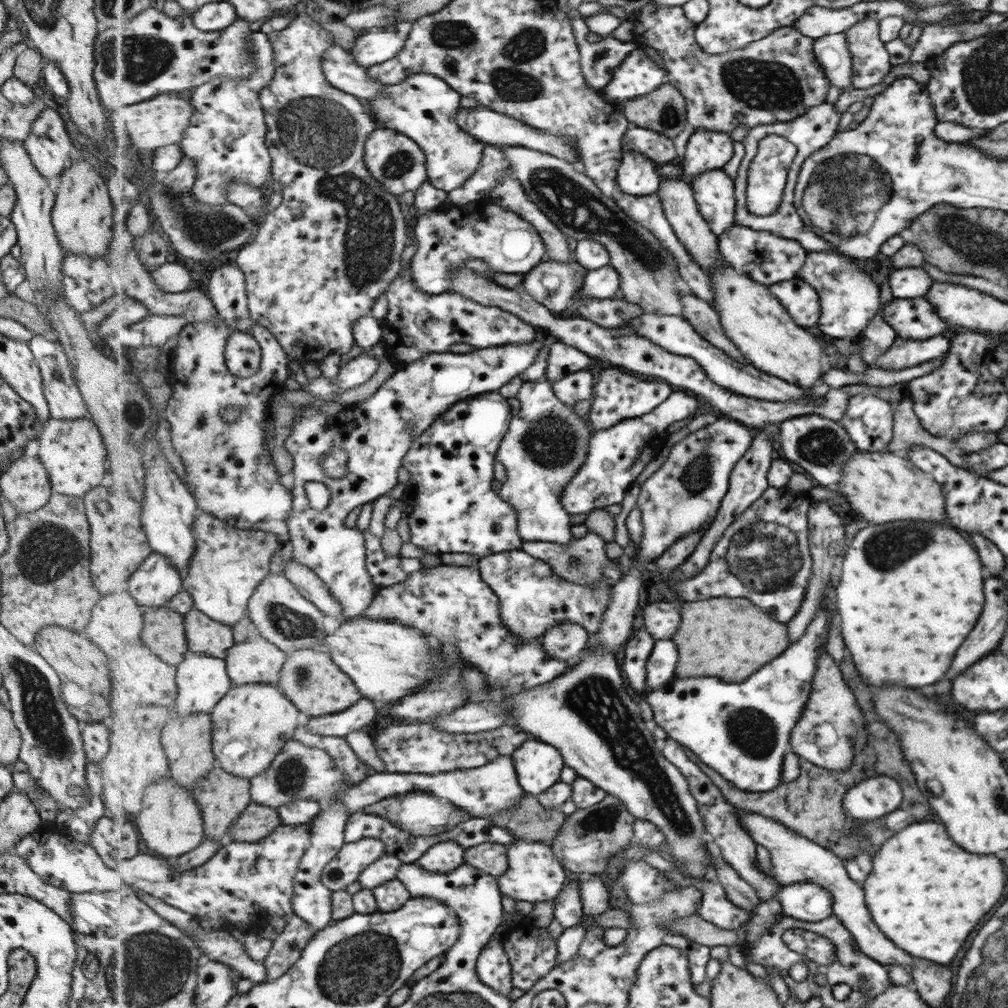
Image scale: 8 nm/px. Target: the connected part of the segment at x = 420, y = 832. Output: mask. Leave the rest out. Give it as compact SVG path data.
M409 792L407 794L397 794L395 798L381 800L373 806L367 806L365 812L371 812L371 815L384 817L393 821L401 829L411 832L415 837L433 837L439 834L453 830L462 822L467 822L472 816L469 812L457 808L446 799L438 798L427 792Z

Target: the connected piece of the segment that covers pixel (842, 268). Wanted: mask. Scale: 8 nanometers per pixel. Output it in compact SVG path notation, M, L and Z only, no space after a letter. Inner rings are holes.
M810 252L806 255L801 273L797 278L803 279L805 284L809 284L818 294L818 301L821 302L821 315L816 327L828 339L857 338L881 310L879 288L869 275L869 271L860 271L841 255Z

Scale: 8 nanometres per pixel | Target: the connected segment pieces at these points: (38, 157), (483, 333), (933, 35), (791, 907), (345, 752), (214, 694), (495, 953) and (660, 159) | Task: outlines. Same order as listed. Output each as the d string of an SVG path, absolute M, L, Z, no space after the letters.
M45 106L31 123L22 145L37 172L56 185L62 170L70 165L73 151L57 110Z
M412 259L402 274L395 278L394 283L388 288L385 295L388 299L388 314L383 320L383 337L386 354L400 367L418 362L428 355L445 354L453 344L469 344L477 349L502 347L511 344L527 344L537 338L537 328L519 319L515 314L495 306L485 306L457 293L445 292L444 294L427 294L415 285L412 272Z
M979 20L946 26L938 23L925 24L906 63L925 62L930 57L941 54L953 43L972 40L985 34L988 28L988 25Z
M795 882L779 889L777 900L781 914L809 923L819 922L833 915L833 897L819 884Z
M303 715L294 739L301 740L303 744L310 745L313 748L326 749L334 757L334 761L339 766L339 769L343 770L343 774L346 774L347 785L359 785L373 774L372 768L361 761L360 756L351 748L346 737L313 734L306 727L307 718L307 716Z
M187 651L185 659L177 665L178 700L175 702L177 712L185 715L209 713L214 711L218 702L233 688L226 659L203 653Z
M492 938L478 960L478 973L482 981L505 996L513 992L512 964L503 941Z
M632 125L623 139L622 150L641 152L643 156L658 164L671 163L679 154L675 150L673 139L653 129Z

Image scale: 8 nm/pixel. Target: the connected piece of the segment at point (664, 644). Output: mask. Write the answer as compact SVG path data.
M658 640L657 646L651 653L648 670L648 690L659 688L667 680L675 676L677 662L679 662L679 650L673 640Z

